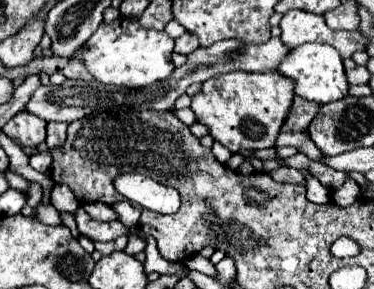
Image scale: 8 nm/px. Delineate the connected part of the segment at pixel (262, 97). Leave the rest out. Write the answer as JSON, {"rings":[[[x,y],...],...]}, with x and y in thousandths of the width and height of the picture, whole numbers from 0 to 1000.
{"rings":[[[626,246],[551,280],[540,315],[513,336],[513,384],[578,488],[620,529],[642,529],[663,516],[738,509],[738,474],[775,391],[781,336],[786,287],[738,246]]]}

